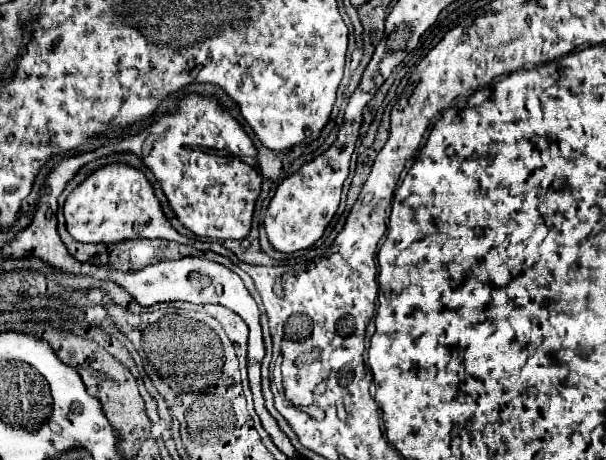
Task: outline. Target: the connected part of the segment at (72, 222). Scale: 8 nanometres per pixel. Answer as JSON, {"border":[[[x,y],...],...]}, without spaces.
{"border":[[[109,163],[95,169],[85,181],[81,181],[65,201],[63,207],[67,231],[81,243],[117,243],[123,239],[147,237],[147,239],[173,239],[187,243],[187,237],[179,235],[167,221],[161,203],[153,193],[153,185],[143,171],[127,163]]]}

